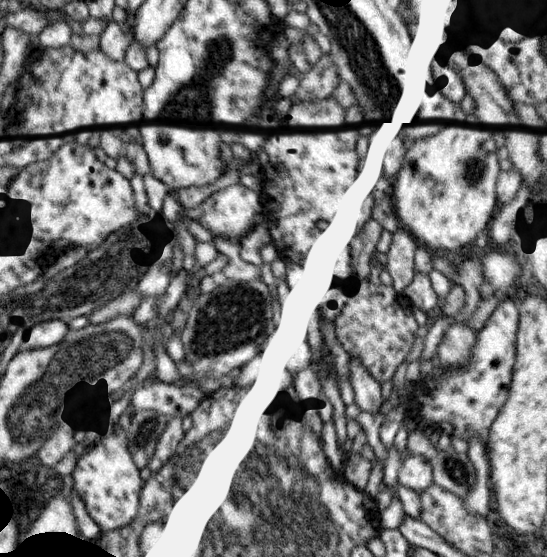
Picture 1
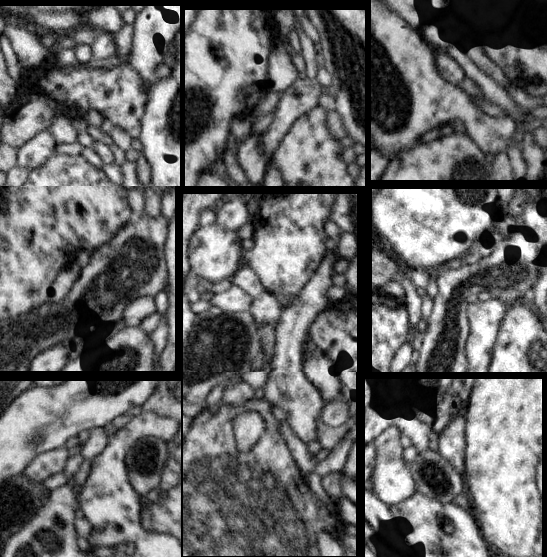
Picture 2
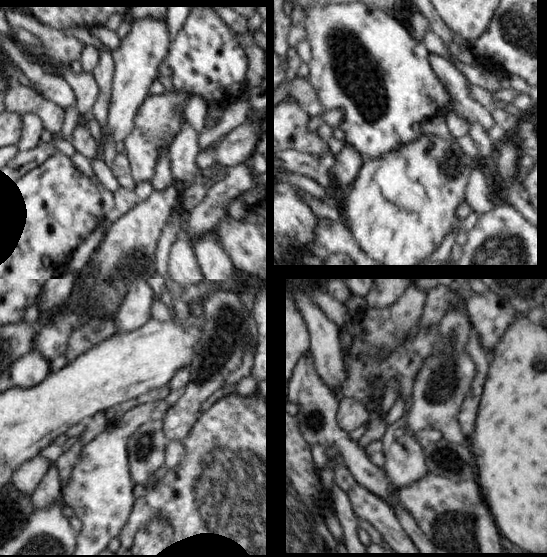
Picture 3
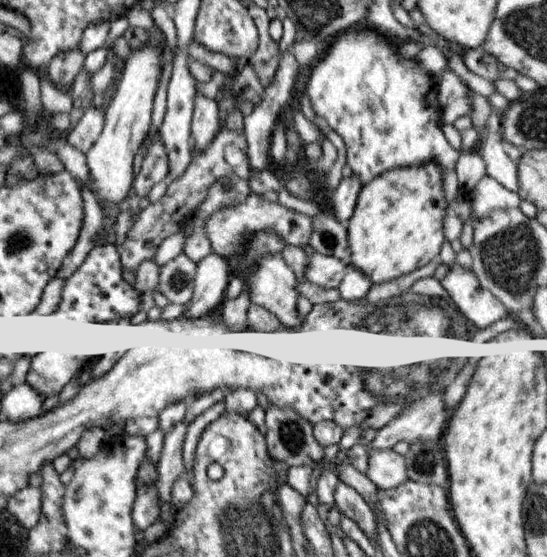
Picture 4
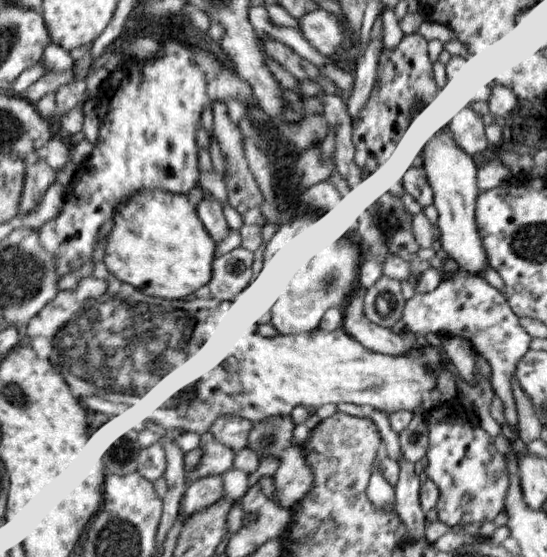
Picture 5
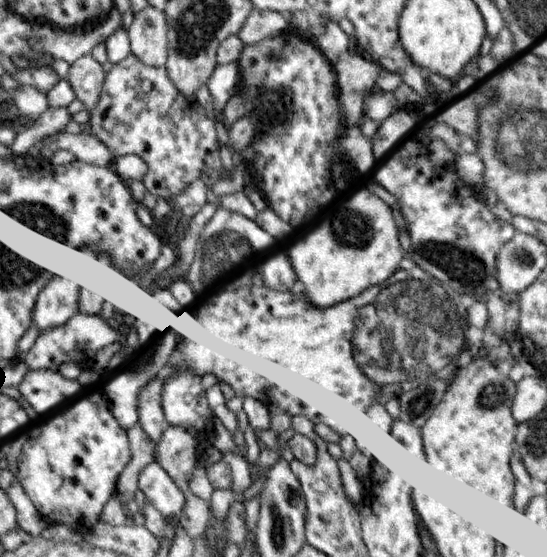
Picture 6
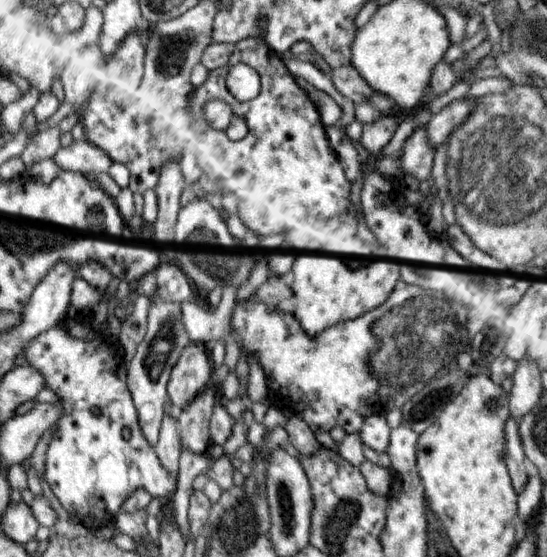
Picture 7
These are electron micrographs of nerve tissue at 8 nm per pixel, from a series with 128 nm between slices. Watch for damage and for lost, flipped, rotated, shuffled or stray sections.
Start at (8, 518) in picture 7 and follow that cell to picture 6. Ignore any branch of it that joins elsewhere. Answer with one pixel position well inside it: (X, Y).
(1, 515)

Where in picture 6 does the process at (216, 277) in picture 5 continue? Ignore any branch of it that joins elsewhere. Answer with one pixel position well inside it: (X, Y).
(279, 272)

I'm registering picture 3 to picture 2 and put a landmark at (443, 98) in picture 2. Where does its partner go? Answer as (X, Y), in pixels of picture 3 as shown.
(430, 85)

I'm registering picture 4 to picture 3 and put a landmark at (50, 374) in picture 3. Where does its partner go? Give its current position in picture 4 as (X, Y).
(59, 397)

